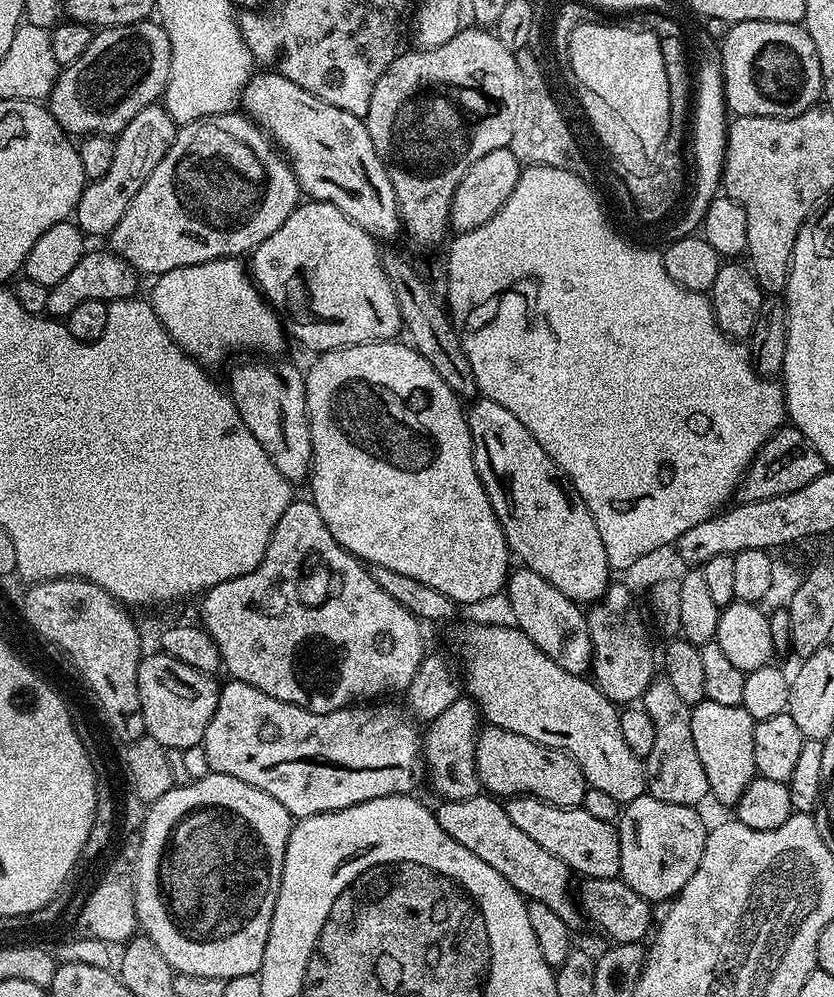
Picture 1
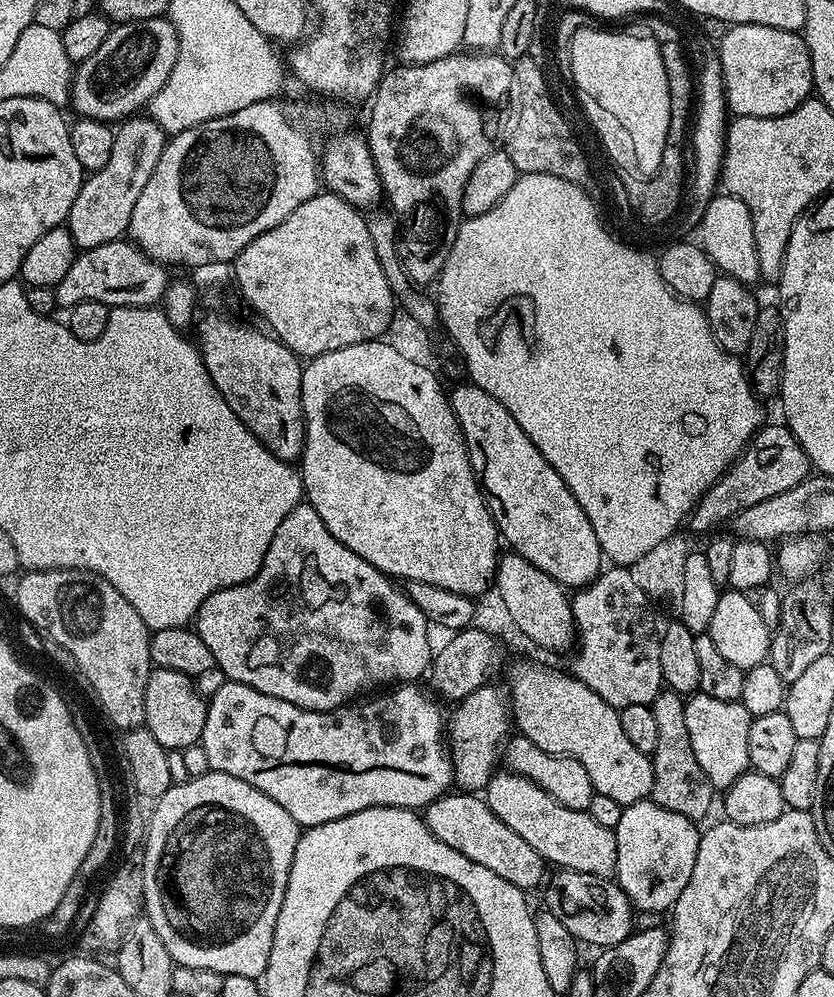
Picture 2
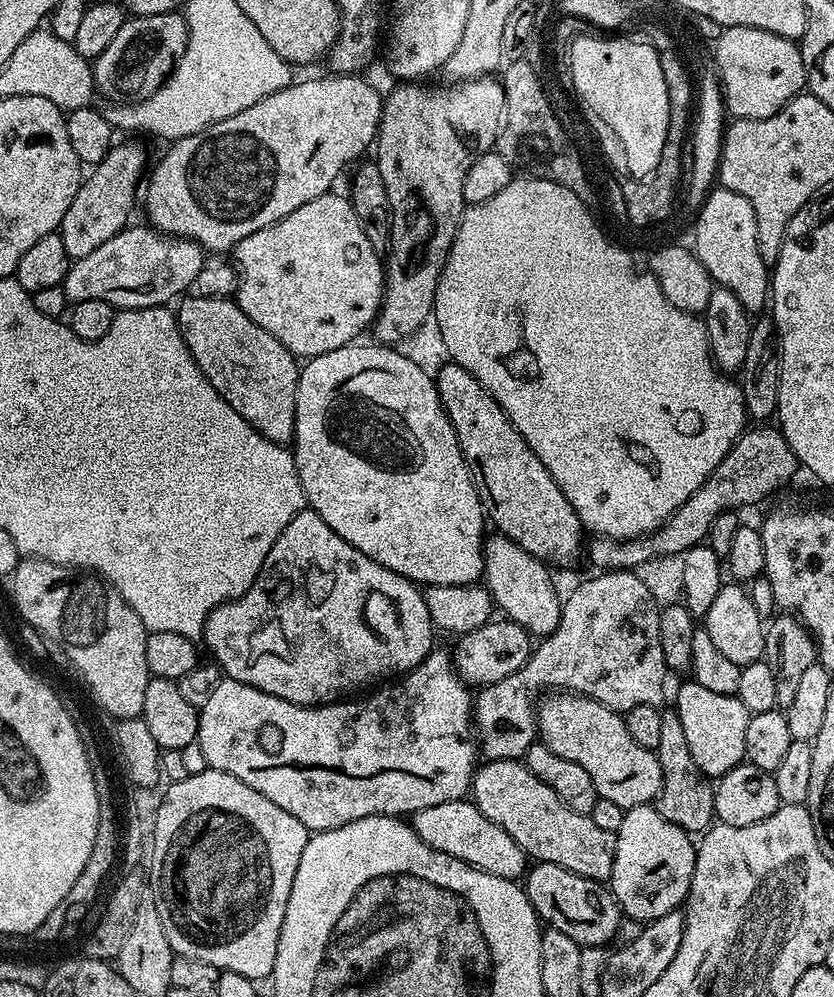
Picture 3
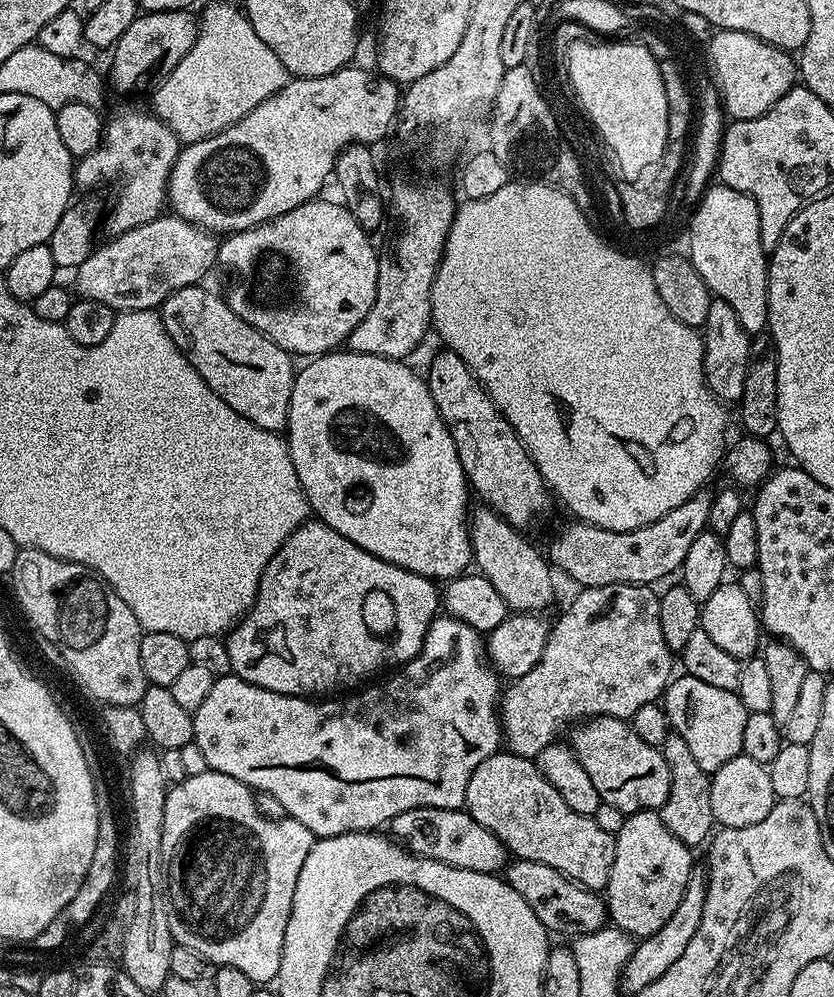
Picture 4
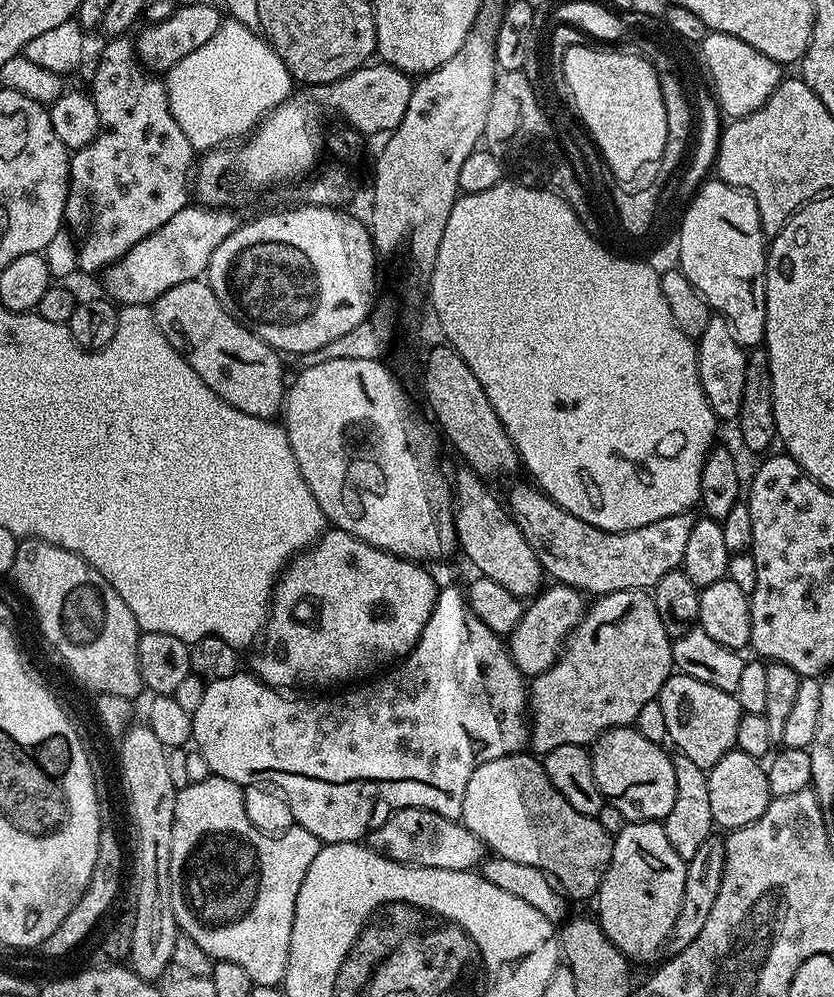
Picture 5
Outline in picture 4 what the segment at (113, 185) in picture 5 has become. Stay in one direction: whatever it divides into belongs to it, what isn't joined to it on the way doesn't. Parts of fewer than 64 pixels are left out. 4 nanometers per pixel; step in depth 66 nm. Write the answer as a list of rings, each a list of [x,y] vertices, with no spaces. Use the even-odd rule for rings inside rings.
[[[120,112],[104,126],[104,141],[90,154],[79,157],[74,164],[74,180],[84,188],[116,182],[116,201],[106,212],[108,236],[121,236],[136,226],[155,220],[165,211],[168,202],[168,183],[182,142],[156,116],[155,112]]]

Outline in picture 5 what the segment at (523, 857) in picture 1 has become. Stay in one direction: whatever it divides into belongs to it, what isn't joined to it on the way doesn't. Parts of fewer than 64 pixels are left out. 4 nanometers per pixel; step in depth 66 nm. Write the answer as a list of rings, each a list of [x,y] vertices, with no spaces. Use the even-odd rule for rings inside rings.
[[[403,808],[394,812],[382,826],[378,826],[366,837],[368,847],[373,848],[375,852],[388,856],[391,860],[397,860],[400,864],[415,864],[417,868],[437,868],[438,870],[458,870],[466,872],[479,869],[484,861],[486,849],[481,840],[460,820],[451,820],[442,818],[442,814],[434,814],[434,810],[425,808]]]

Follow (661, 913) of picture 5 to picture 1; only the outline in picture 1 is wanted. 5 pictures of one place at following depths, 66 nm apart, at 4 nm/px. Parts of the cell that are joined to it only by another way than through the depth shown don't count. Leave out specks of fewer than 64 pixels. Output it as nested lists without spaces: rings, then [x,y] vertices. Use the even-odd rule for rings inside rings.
[[[647,794],[623,805],[618,821],[620,845],[622,846],[619,879],[625,880],[630,890],[642,894],[642,898],[646,898],[649,902],[657,902],[656,900],[668,902],[675,898],[686,886],[686,882],[690,882],[690,874],[698,870],[698,862],[702,862],[702,850],[706,846],[709,829],[704,828],[704,820],[698,813],[696,808],[662,802]]]

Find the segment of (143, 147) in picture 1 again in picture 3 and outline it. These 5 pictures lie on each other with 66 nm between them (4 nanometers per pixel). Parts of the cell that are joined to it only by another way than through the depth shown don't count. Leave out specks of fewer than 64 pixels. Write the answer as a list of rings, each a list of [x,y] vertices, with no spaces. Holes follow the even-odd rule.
[[[128,138],[125,144],[113,143],[112,149],[102,158],[100,164],[91,169],[92,172],[83,179],[74,202],[60,223],[58,229],[63,246],[69,259],[80,259],[108,242],[129,223],[130,212],[136,200],[138,186],[145,179],[144,167],[148,164],[148,156],[139,144],[139,139]]]

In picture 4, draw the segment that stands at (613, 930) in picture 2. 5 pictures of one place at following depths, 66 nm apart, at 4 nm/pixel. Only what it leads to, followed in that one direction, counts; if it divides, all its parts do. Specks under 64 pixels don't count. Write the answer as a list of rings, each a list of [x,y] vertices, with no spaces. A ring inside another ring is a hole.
[[[513,859],[506,868],[508,884],[526,901],[526,906],[534,910],[534,915],[549,933],[567,938],[575,938],[582,934],[590,934],[594,930],[605,927],[609,919],[608,905],[605,897],[573,880],[567,880],[558,870],[546,866],[542,862]]]

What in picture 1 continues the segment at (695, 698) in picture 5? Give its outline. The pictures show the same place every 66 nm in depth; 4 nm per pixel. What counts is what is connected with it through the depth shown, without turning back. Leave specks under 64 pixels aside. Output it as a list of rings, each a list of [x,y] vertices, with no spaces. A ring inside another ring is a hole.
[[[704,699],[692,708],[690,730],[694,734],[694,747],[698,750],[698,759],[702,761],[702,770],[706,770],[706,782],[711,799],[720,804],[734,806],[742,798],[746,786],[756,779],[758,773],[754,762],[754,726],[756,721],[740,706],[718,706],[718,702]]]

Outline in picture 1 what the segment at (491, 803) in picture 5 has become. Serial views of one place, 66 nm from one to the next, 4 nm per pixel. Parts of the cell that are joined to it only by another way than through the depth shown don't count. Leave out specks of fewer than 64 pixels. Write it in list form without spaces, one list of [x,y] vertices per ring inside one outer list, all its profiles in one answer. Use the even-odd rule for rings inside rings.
[[[514,796],[507,801],[510,822],[523,830],[542,850],[550,850],[554,858],[562,858],[573,873],[581,872],[584,878],[617,879],[622,866],[622,846],[617,825],[613,822],[602,822],[594,814],[586,814],[583,806],[579,808],[559,808],[547,804],[536,796]]]

